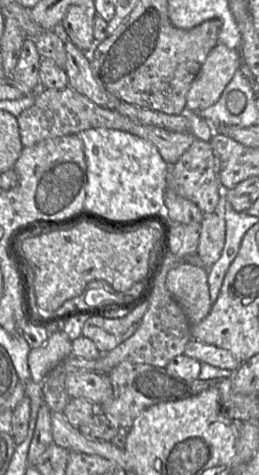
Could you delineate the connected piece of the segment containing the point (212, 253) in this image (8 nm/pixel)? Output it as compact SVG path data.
M221 211L204 215L196 255L205 269L210 269L219 259L225 241L225 219Z

